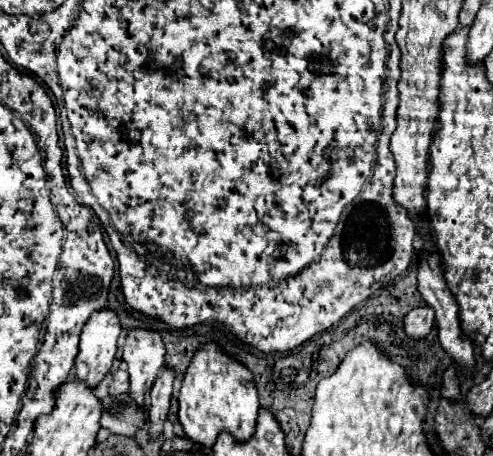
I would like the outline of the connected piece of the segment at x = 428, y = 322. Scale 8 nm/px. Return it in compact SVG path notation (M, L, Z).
M424 305L424 307L418 307L418 309L412 309L406 319L404 319L404 327L406 327L406 333L412 337L412 339L422 339L430 333L430 329L434 327L434 319L436 315L432 313L432 307Z

